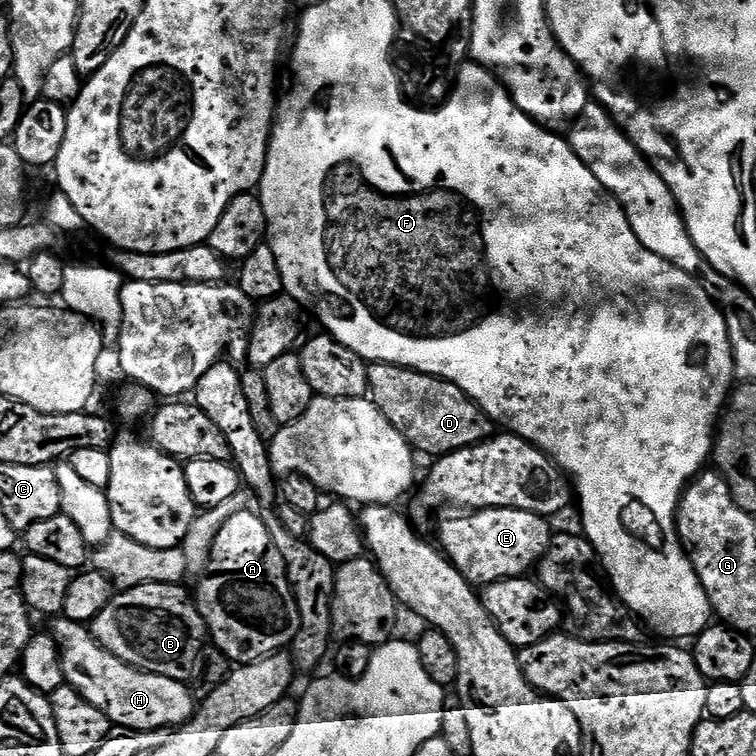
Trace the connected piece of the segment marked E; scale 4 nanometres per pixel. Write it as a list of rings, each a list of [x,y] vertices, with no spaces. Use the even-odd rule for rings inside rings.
[[[481,508],[467,514],[456,514],[440,524],[439,547],[445,556],[452,561],[459,572],[473,585],[487,586],[499,580],[509,580],[511,576],[524,576],[537,567],[541,558],[547,554],[554,543],[554,531],[549,517],[531,512],[529,508]]]

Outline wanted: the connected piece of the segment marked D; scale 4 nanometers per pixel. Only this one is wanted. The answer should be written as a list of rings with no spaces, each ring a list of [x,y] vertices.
[[[376,362],[368,369],[368,386],[372,403],[384,411],[388,421],[403,432],[409,441],[417,445],[420,443],[428,452],[456,452],[460,448],[491,440],[494,435],[493,417],[449,380],[397,364]]]

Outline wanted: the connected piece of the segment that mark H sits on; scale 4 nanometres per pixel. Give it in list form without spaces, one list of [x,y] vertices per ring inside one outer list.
[[[56,618],[51,623],[51,635],[61,648],[60,661],[67,687],[82,693],[88,702],[108,716],[113,725],[124,730],[158,732],[184,724],[196,711],[197,697],[192,697],[193,689],[188,689],[185,681],[128,664],[100,644],[83,624],[67,618]]]

